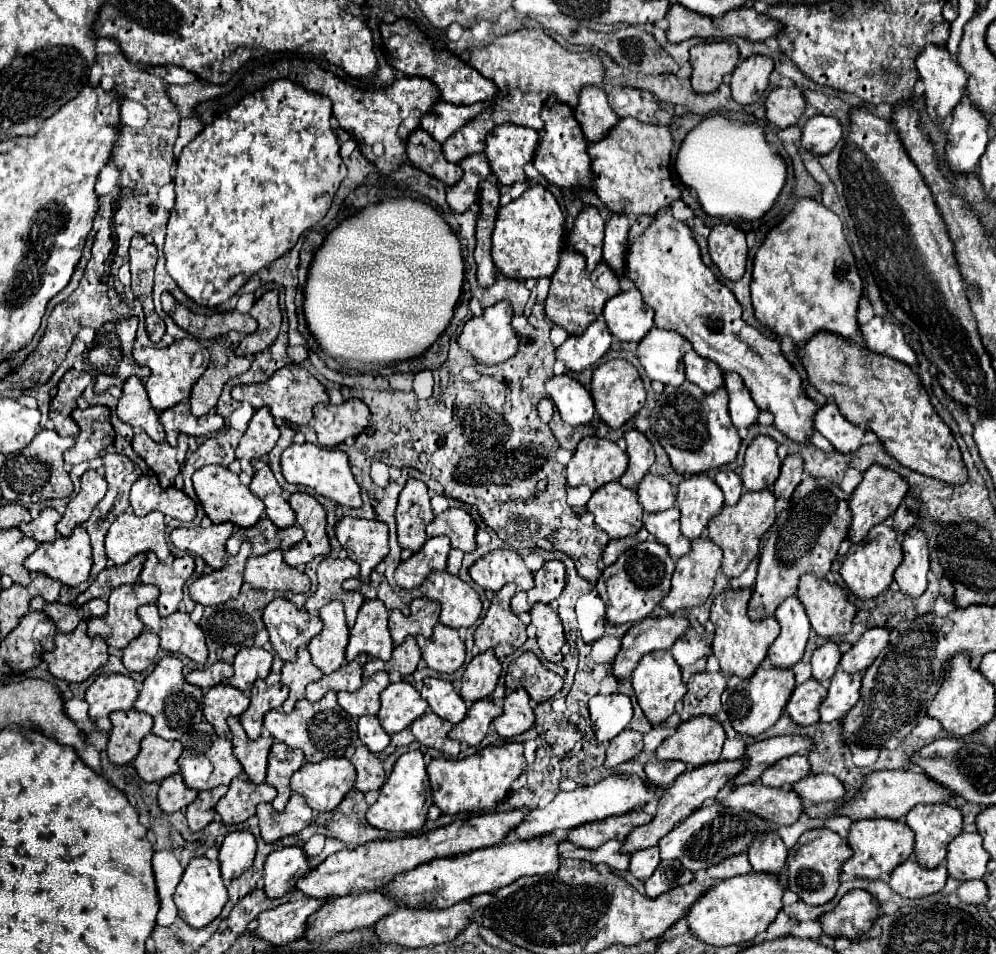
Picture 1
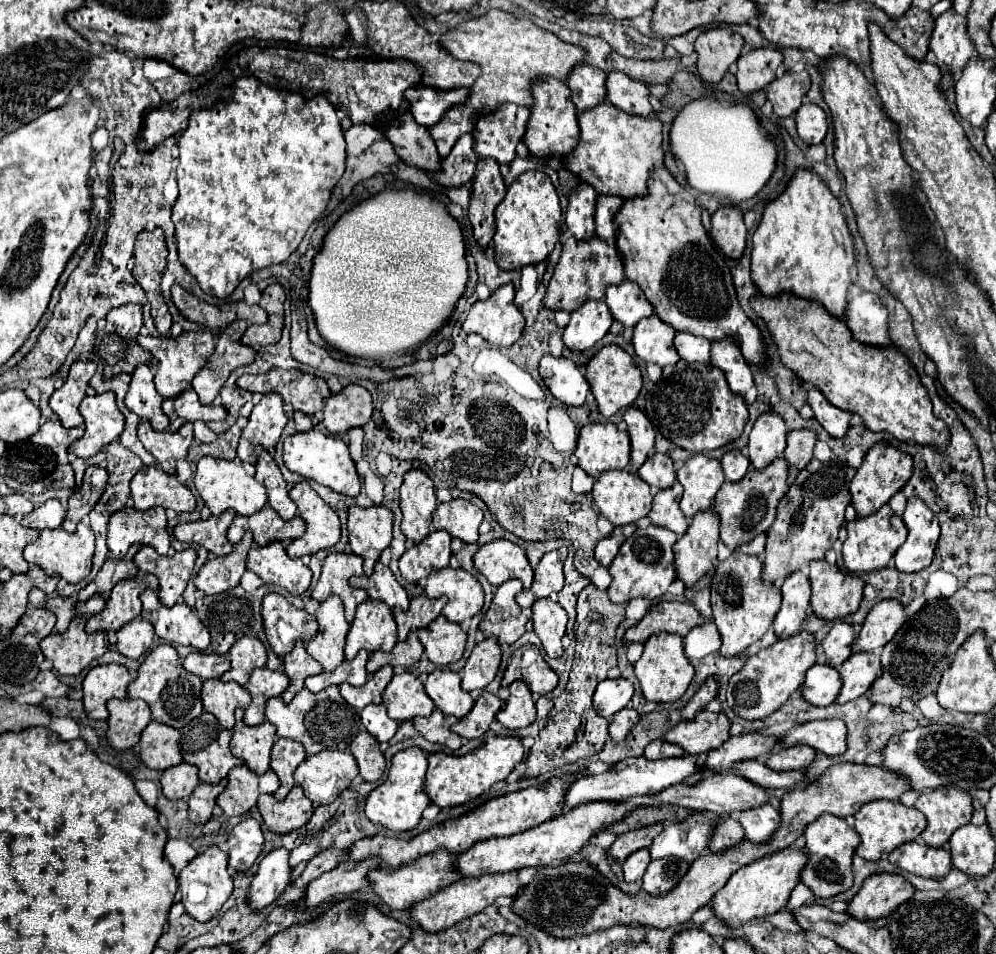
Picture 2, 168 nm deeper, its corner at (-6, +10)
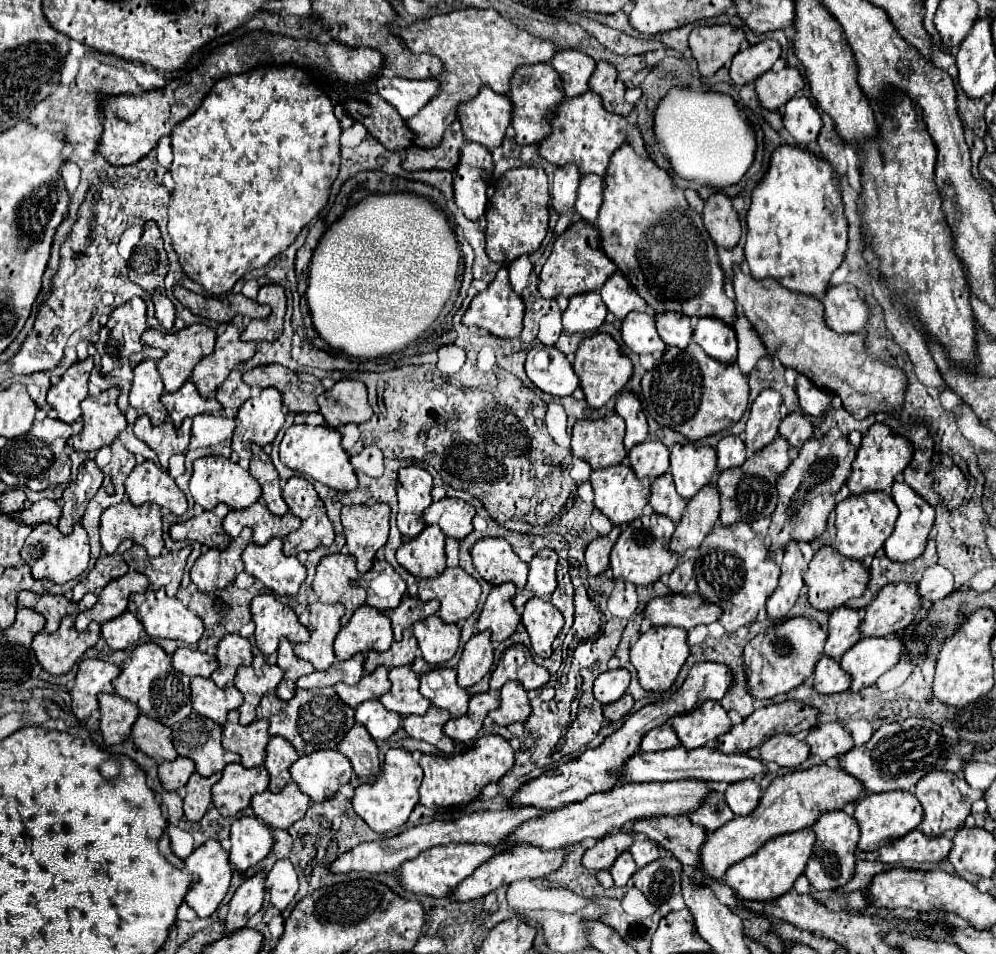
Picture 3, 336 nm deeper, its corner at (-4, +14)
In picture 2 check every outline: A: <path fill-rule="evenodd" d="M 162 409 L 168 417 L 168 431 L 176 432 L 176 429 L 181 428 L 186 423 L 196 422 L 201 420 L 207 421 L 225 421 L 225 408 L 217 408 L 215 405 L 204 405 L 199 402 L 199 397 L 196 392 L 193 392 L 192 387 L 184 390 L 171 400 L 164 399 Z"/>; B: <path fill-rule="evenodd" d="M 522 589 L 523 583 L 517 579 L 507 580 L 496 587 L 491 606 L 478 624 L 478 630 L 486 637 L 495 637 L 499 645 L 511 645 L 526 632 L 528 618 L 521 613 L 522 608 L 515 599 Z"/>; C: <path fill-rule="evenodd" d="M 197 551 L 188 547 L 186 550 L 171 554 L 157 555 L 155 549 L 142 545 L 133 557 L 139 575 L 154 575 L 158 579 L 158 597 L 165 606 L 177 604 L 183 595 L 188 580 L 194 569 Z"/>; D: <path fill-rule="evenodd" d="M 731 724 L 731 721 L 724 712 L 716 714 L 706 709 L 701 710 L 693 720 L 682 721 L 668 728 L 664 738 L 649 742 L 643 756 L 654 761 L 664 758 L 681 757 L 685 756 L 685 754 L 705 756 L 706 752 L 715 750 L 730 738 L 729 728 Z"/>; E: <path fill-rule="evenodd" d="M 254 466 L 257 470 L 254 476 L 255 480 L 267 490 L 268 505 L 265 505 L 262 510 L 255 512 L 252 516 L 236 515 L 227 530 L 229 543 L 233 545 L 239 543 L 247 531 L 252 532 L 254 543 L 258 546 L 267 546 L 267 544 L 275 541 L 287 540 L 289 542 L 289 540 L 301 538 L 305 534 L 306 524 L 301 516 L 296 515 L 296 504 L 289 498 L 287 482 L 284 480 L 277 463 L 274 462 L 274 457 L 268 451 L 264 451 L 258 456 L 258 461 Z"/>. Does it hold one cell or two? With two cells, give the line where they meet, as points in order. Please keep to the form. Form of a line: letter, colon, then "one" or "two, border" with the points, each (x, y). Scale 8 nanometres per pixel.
A: one
B: one
C: one
D: two, border (663, 739), (676, 743), (686, 753)
E: two, border (268, 505), (284, 519), (296, 515)

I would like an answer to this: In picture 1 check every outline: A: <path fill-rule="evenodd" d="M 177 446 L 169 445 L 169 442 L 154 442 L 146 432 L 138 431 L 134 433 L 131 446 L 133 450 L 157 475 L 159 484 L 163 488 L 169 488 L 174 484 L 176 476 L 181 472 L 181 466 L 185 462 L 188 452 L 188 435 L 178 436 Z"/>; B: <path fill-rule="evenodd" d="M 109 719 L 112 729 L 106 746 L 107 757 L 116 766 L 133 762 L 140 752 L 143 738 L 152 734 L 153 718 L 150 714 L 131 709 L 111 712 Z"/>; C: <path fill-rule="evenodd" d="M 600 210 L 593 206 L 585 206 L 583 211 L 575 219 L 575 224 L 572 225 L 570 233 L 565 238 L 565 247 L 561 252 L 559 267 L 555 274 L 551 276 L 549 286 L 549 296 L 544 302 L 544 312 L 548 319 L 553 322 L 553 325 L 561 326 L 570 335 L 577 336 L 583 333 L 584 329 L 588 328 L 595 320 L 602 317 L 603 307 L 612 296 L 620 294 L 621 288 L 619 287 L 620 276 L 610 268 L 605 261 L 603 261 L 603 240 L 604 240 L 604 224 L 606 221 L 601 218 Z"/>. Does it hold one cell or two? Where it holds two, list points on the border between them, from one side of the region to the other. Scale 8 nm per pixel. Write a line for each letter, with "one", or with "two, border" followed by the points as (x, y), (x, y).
A: one
B: one
C: two, border (566, 247), (578, 251), (585, 260), (586, 266), (590, 269), (602, 261)

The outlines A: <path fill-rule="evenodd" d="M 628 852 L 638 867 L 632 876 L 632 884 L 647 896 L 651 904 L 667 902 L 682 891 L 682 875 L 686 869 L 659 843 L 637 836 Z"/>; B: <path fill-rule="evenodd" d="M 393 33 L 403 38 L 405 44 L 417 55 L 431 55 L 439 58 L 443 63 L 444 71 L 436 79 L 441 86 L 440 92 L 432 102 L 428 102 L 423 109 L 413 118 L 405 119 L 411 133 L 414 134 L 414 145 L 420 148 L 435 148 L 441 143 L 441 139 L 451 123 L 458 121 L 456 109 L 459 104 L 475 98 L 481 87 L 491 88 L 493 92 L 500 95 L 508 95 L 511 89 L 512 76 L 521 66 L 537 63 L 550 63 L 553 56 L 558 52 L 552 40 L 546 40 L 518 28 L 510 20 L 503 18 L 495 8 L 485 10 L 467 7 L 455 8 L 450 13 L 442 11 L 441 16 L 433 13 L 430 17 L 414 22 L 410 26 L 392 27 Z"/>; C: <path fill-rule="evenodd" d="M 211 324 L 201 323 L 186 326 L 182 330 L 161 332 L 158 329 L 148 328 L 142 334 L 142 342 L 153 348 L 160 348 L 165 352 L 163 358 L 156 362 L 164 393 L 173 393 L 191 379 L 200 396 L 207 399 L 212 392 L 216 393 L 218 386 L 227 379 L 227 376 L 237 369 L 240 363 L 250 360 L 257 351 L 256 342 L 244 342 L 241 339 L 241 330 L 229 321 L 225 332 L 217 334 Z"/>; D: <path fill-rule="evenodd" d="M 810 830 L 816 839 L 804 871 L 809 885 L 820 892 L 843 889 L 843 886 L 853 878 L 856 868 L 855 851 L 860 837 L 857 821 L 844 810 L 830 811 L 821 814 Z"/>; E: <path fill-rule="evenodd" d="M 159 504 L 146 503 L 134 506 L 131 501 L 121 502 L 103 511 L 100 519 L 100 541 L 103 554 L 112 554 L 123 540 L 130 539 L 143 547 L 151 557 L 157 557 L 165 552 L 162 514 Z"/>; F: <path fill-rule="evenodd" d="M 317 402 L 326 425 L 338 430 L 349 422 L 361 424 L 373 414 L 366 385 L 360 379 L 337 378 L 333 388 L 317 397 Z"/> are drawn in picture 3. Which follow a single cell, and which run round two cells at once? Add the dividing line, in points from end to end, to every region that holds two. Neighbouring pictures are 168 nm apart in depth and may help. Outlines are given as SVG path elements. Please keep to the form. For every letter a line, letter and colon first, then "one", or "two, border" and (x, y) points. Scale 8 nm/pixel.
A: two, border (665, 852), (658, 858), (638, 868)
B: one
C: two, border (217, 334), (213, 351), (208, 353), (192, 369), (190, 378)
D: one
E: one
F: one

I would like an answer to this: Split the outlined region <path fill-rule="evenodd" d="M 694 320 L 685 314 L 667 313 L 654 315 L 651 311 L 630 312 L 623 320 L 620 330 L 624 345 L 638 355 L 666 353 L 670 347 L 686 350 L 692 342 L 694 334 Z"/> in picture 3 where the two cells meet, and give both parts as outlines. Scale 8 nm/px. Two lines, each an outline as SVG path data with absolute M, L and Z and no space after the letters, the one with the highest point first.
M651 311L630 312L620 330L624 345L638 355L666 353L670 348L659 336L656 318Z
M679 313L657 314L655 318L659 336L663 342L675 349L686 350L692 342L694 320Z

